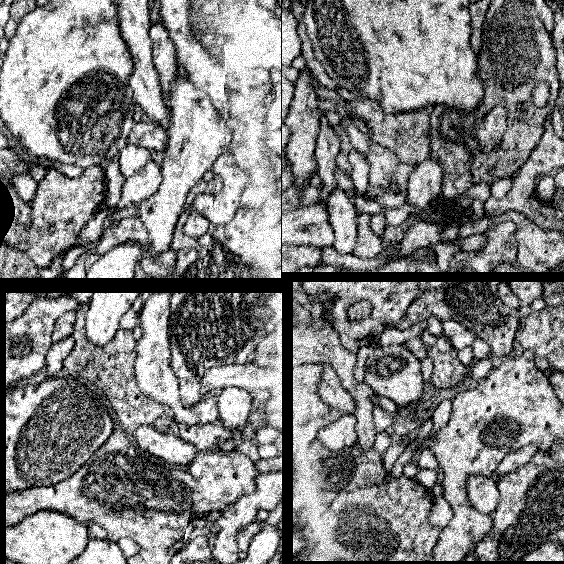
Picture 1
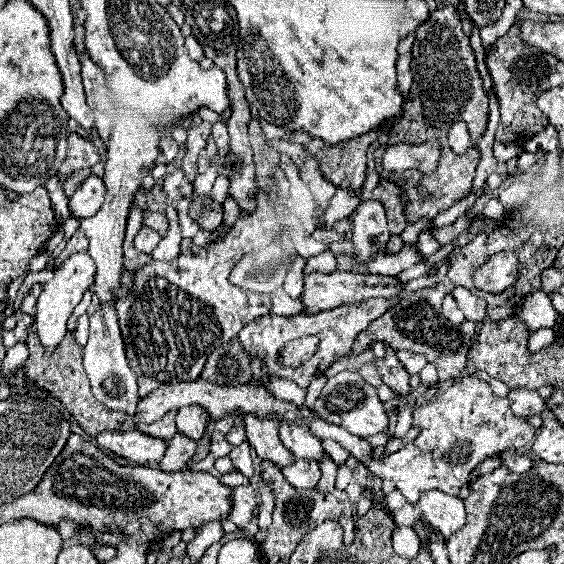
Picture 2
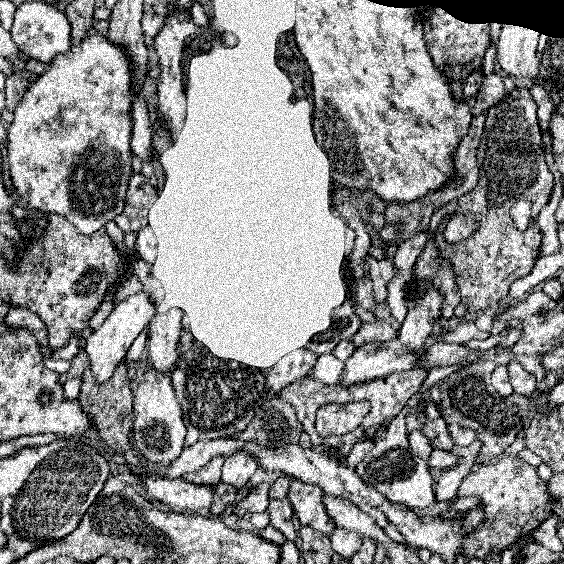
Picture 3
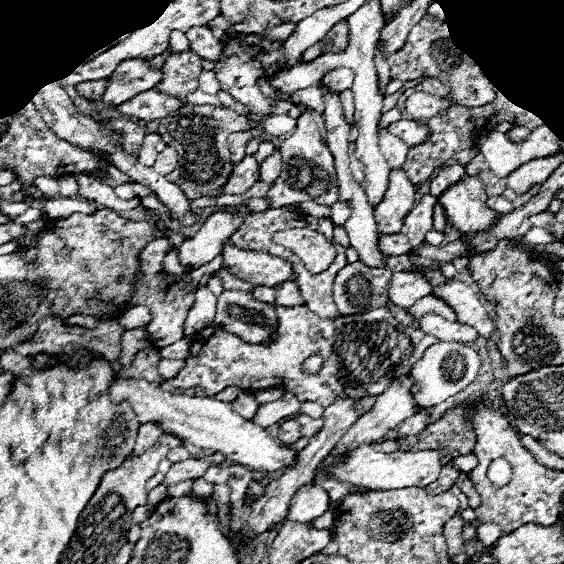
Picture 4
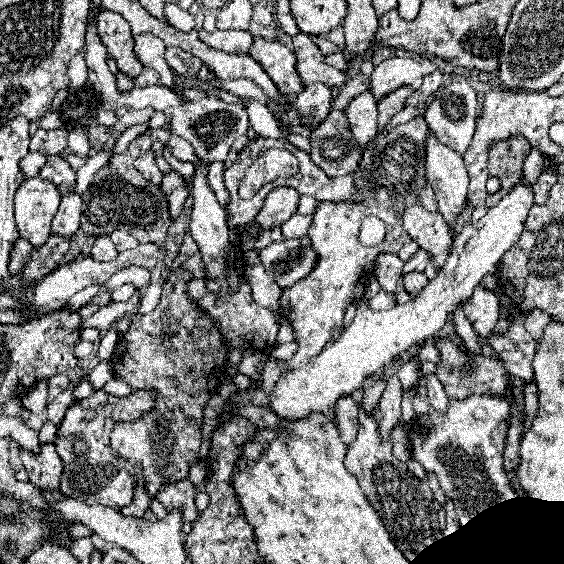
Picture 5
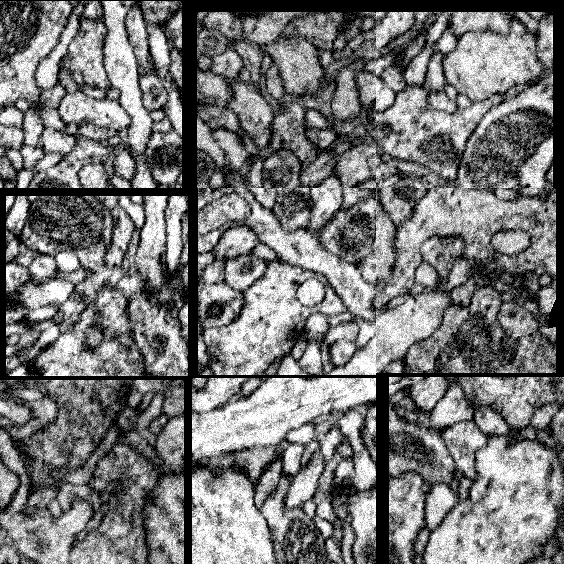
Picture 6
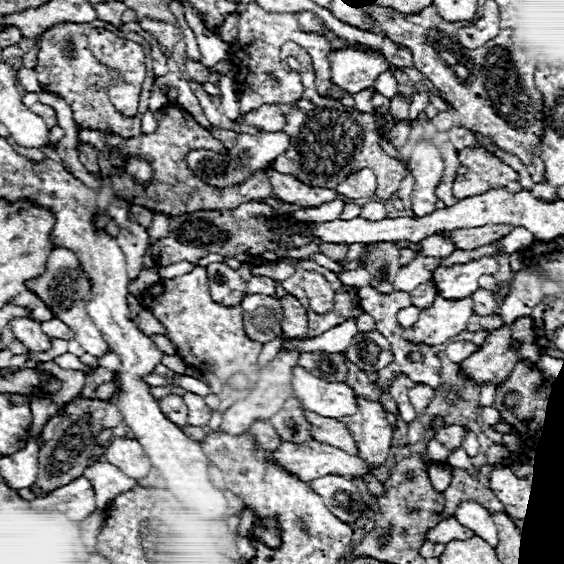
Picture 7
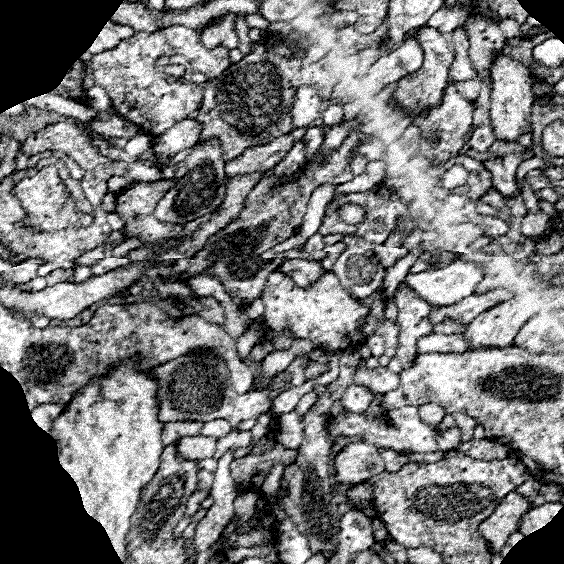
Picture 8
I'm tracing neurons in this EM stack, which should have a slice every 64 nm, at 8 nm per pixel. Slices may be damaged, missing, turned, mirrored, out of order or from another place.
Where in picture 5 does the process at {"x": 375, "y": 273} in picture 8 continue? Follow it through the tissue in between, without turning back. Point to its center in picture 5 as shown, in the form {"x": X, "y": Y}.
{"x": 296, "y": 224}

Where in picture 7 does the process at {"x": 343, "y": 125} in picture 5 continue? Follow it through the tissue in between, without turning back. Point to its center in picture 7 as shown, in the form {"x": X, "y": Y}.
{"x": 330, "y": 366}

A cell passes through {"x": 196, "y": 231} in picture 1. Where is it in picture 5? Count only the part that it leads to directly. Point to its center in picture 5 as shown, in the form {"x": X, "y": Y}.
{"x": 417, "y": 262}

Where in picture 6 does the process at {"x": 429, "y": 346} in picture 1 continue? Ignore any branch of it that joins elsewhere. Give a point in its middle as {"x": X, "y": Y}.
{"x": 123, "y": 228}

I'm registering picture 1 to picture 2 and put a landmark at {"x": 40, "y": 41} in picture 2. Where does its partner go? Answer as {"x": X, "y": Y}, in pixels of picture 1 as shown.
{"x": 115, "y": 18}

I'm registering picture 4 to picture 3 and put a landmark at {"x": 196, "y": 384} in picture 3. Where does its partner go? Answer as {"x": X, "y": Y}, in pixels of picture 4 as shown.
{"x": 386, "y": 374}

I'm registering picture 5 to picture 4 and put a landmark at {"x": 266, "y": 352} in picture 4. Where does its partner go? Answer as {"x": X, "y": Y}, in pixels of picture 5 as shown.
{"x": 337, "y": 259}

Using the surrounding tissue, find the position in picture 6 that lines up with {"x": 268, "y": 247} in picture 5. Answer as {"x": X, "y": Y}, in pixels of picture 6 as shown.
{"x": 208, "y": 284}

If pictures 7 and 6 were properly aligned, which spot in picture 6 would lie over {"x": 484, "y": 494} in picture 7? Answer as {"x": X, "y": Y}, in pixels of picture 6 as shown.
{"x": 395, "y": 55}

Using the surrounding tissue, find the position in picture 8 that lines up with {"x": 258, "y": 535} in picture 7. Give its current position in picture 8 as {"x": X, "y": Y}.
{"x": 510, "y": 425}

